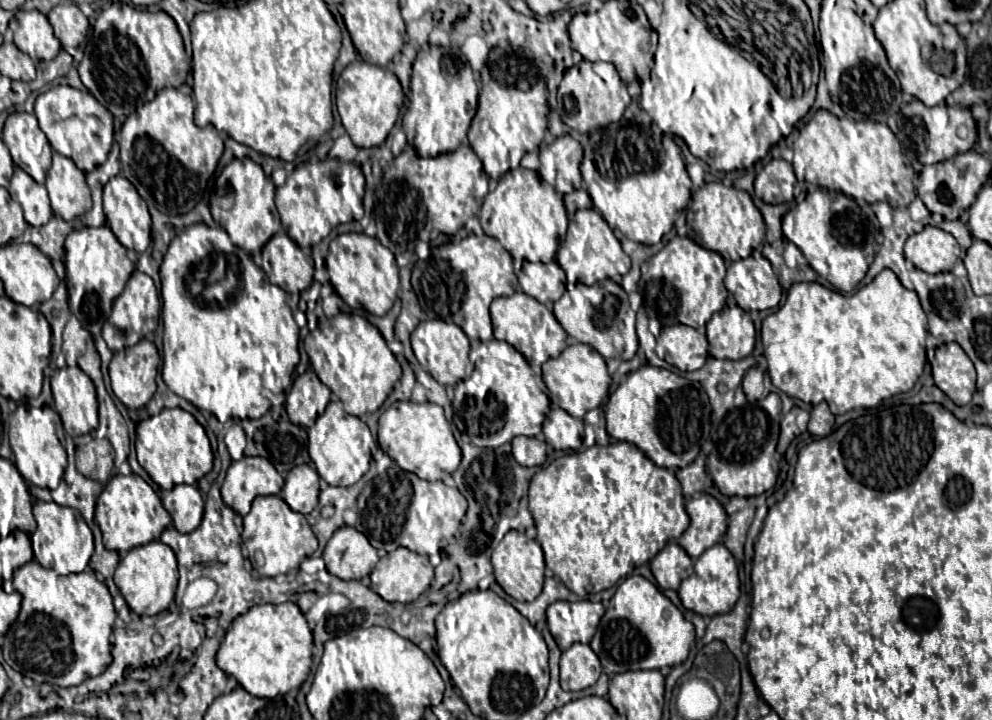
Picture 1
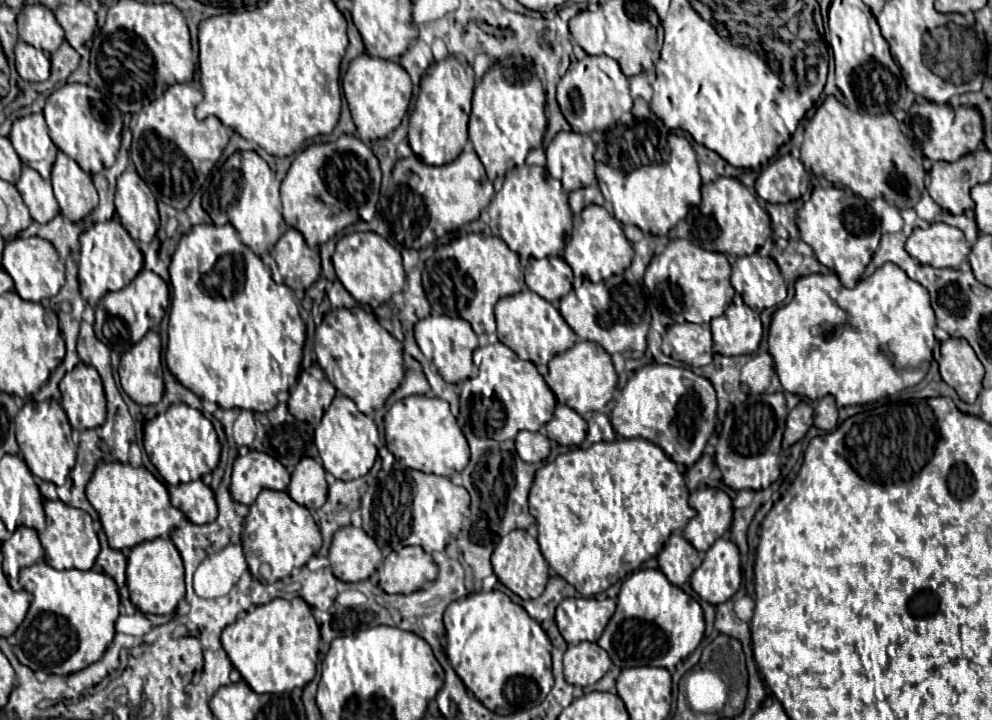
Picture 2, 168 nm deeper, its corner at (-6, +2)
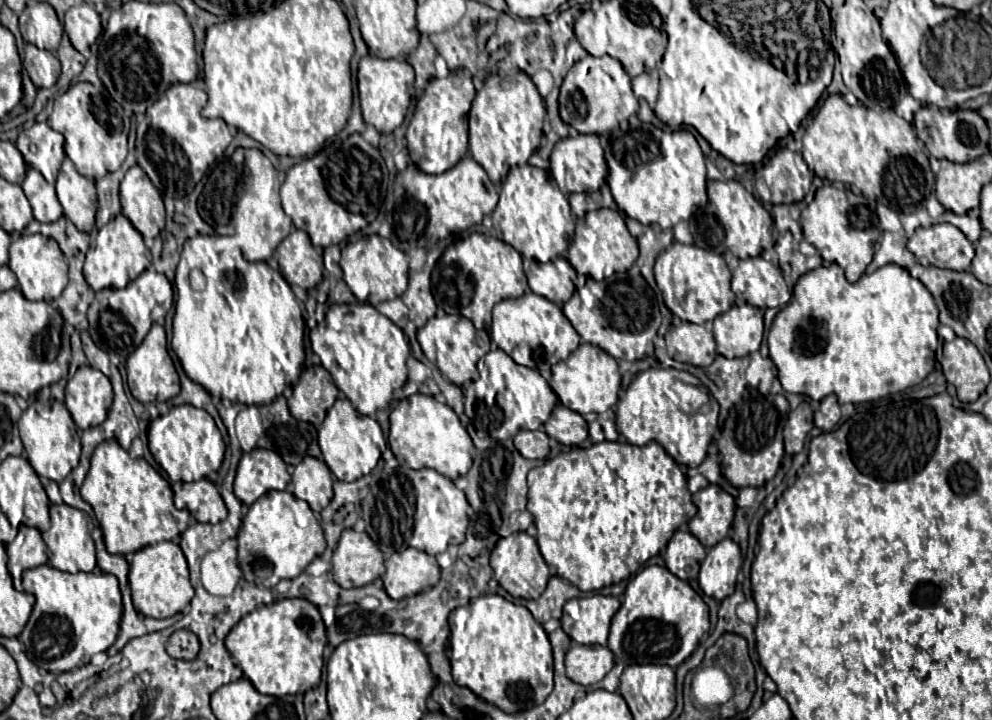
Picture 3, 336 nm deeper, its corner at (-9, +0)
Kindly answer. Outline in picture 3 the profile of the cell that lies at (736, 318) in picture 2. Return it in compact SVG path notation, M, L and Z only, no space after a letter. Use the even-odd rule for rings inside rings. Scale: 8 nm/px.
M737 303L713 321L717 353L735 359L757 351L764 334L764 310Z

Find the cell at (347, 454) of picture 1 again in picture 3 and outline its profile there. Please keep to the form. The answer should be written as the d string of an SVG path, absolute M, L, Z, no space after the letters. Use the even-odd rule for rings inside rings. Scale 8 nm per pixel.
M337 399L319 428L319 447L323 461L339 481L355 481L371 473L388 446L380 425L374 419L357 413L347 399Z

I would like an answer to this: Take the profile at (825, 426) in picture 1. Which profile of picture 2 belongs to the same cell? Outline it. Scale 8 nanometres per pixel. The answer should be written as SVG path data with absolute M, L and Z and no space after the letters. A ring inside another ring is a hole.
M832 395L820 399L814 407L814 427L822 431L834 431L838 425L838 409Z

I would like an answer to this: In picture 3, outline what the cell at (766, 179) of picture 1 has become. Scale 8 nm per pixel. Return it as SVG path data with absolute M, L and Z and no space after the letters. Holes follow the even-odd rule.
M779 148L764 168L773 204L802 201L808 194L814 175L801 154Z

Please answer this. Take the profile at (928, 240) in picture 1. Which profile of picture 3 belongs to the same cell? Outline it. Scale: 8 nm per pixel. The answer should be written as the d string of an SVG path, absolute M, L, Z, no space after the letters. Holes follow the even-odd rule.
M951 223L919 227L907 241L907 249L921 263L951 271L967 271L975 255L973 243Z

